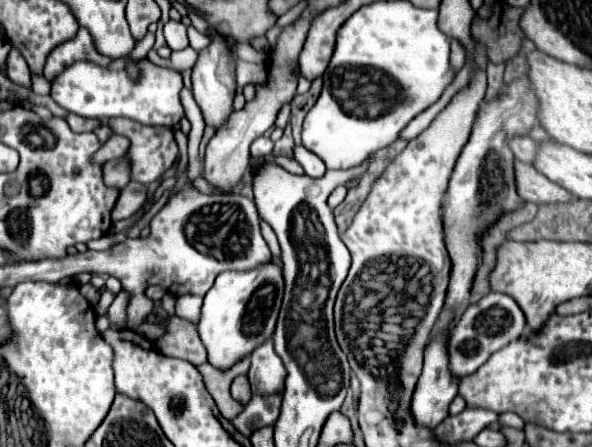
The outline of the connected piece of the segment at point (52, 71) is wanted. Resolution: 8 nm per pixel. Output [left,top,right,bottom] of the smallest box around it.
[44,28,110,82]

